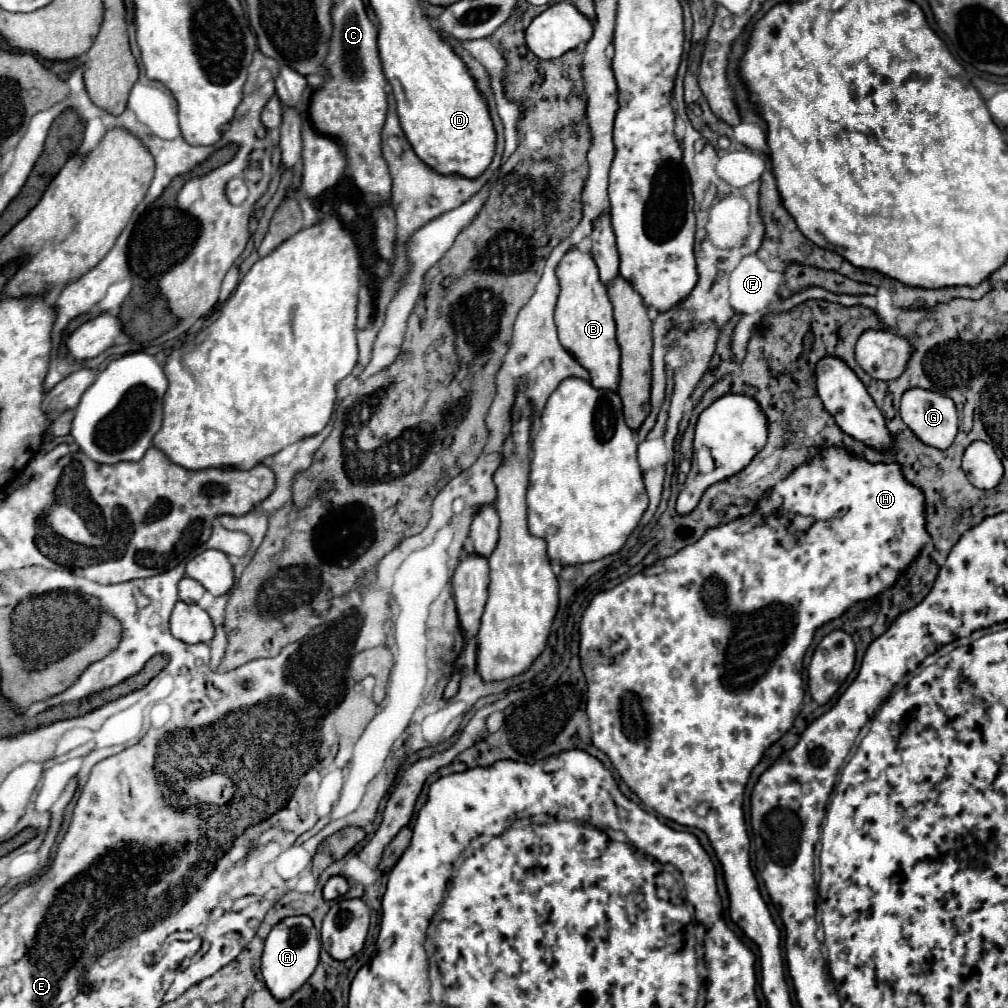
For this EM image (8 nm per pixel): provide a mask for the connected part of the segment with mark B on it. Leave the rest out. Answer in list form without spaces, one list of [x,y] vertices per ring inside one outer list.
[[[570,247],[556,267],[560,281],[560,295],[556,305],[556,327],[562,347],[590,373],[590,381],[596,389],[618,389],[618,345],[616,325],[612,317],[612,305],[606,293],[606,285],[600,281],[598,267],[590,253]]]

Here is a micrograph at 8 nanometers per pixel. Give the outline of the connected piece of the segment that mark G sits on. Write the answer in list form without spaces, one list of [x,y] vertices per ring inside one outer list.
[[[908,389],[902,395],[902,405],[900,405],[900,415],[904,419],[904,423],[912,429],[912,433],[922,439],[926,445],[932,445],[936,449],[948,449],[956,437],[958,431],[958,413],[956,413],[956,405],[954,401],[938,391],[930,391],[930,389]]]

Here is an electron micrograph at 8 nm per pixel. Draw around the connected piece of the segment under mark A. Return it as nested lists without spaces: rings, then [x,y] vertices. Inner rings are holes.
[[[306,915],[286,917],[270,931],[264,945],[262,975],[266,987],[280,1001],[290,997],[290,993],[294,993],[294,989],[300,989],[314,973],[318,965],[318,957],[320,957],[320,939],[318,939],[318,931],[312,925],[312,919]]]

